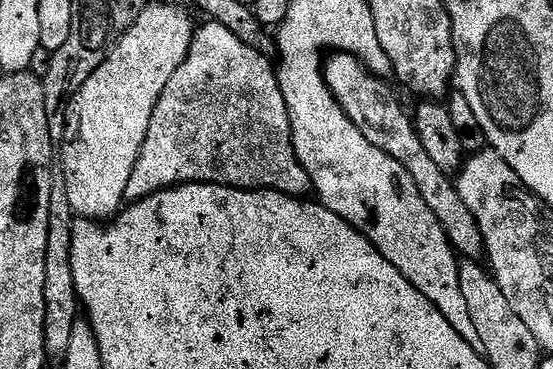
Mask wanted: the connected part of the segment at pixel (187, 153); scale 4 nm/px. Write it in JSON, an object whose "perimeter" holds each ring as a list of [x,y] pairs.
{"perimeter":[[[213,21],[203,24],[194,32],[184,65],[172,73],[172,81],[164,85],[164,93],[160,93],[160,101],[156,101],[142,152],[136,157],[132,177],[128,177],[125,202],[138,203],[157,191],[181,187],[183,183],[215,183],[241,191],[279,191],[295,197],[309,196],[310,178],[304,173],[304,165],[298,163],[292,145],[288,105],[284,105],[275,64],[256,49],[244,45],[244,41],[224,29],[224,25]]]}

